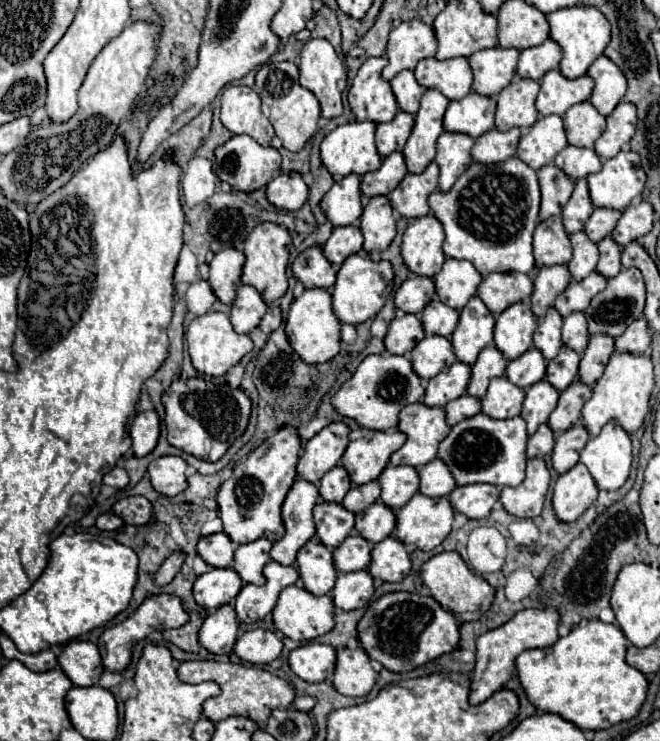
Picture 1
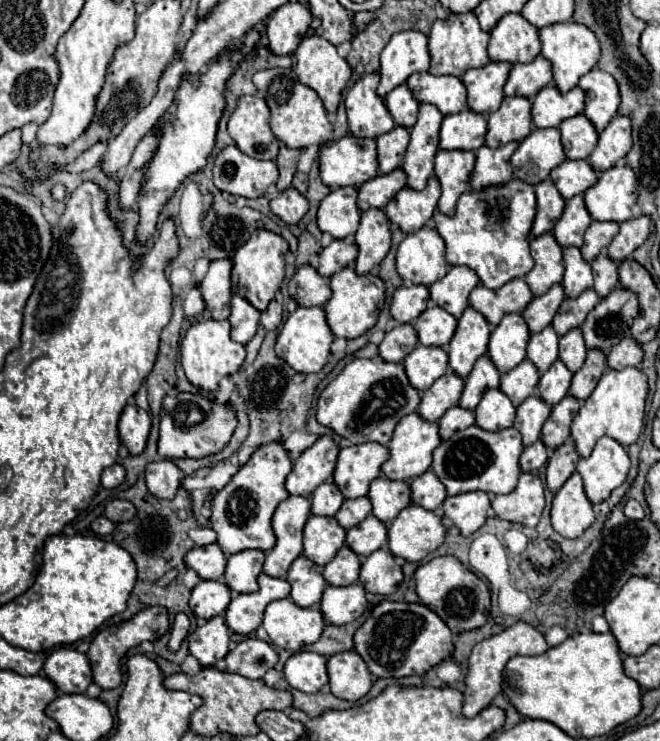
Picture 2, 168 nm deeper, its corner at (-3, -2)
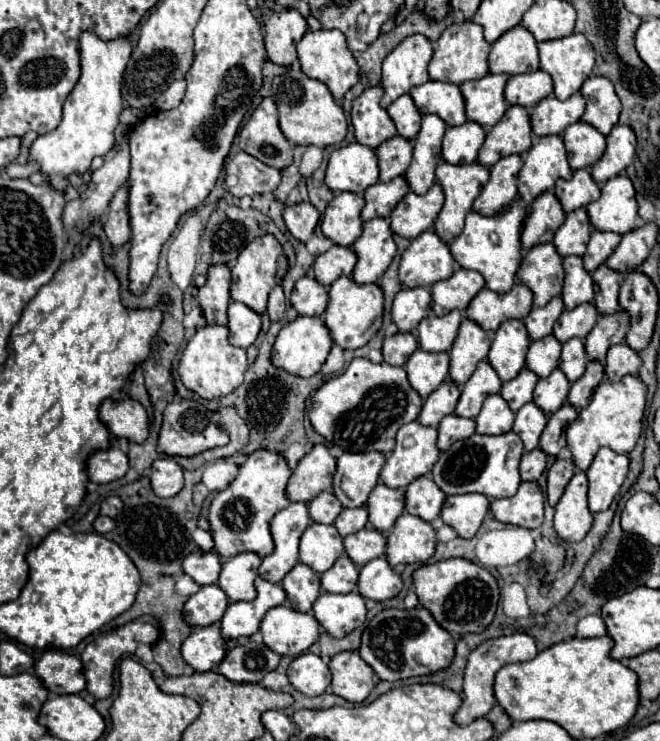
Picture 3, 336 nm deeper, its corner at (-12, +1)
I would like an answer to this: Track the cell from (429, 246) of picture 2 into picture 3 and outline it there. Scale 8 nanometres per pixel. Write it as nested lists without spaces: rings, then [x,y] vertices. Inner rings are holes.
[[[426,230],[404,250],[398,276],[406,288],[426,288],[450,278],[454,268],[454,258],[448,246],[432,230]]]

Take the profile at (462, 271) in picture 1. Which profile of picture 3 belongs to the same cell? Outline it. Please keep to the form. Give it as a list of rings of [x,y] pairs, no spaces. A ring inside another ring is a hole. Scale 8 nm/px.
[[[458,268],[448,280],[432,284],[432,310],[436,316],[444,316],[450,310],[466,310],[482,288],[484,278],[480,272]]]

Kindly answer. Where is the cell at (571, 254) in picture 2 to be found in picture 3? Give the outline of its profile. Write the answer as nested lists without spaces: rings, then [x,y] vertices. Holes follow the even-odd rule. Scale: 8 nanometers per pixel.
[[[568,256],[562,260],[564,268],[564,290],[562,290],[562,302],[568,310],[594,300],[594,282],[592,276],[584,270],[582,258]]]

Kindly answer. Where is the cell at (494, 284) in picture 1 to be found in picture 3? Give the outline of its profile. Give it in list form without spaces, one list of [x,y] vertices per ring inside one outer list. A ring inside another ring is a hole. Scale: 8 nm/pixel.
[[[516,282],[508,294],[496,294],[482,288],[480,294],[468,304],[466,318],[476,322],[486,332],[498,330],[504,320],[524,320],[532,310],[532,292]]]

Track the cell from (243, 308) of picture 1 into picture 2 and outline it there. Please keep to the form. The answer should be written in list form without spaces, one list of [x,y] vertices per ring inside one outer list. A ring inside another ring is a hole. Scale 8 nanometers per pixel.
[[[233,295],[233,299],[231,299],[231,315],[229,315],[231,339],[245,345],[257,333],[259,315],[261,315],[261,311],[255,309],[245,297]]]

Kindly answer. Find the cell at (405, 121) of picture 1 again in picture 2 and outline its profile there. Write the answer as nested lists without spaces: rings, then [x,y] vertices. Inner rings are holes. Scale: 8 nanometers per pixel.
[[[397,125],[393,131],[377,137],[377,153],[379,153],[379,173],[389,173],[397,169],[403,161],[405,149],[409,145],[409,129]]]

